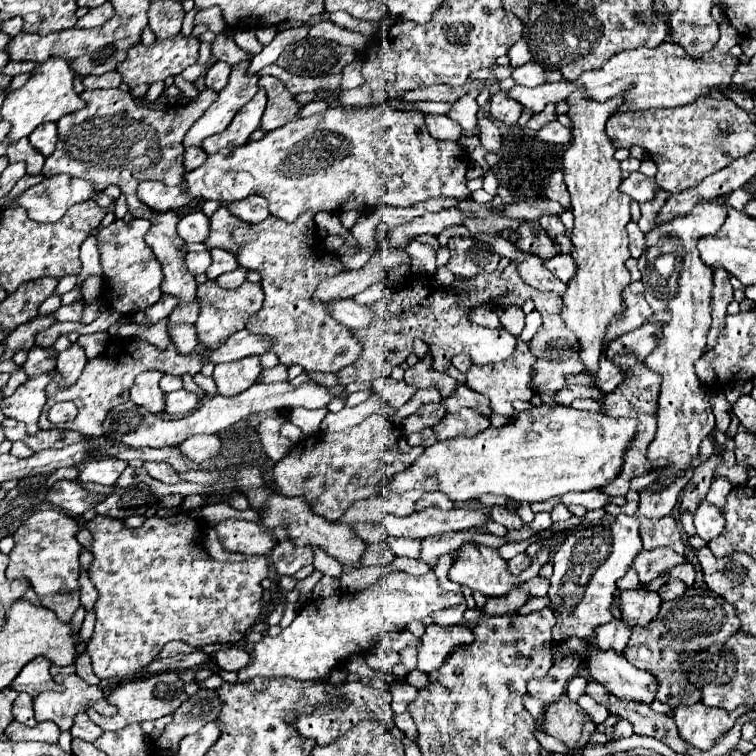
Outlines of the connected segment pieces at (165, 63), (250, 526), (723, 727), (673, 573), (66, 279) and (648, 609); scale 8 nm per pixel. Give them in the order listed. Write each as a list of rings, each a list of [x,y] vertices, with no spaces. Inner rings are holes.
[[[176,35],[176,39],[166,39],[164,43],[156,41],[152,47],[144,47],[142,43],[132,47],[132,51],[128,51],[128,59],[124,63],[120,63],[120,75],[122,81],[130,87],[138,87],[138,85],[152,85],[156,81],[164,81],[170,75],[180,75],[188,65],[198,61],[198,47],[200,41],[194,37],[182,37]]]
[[[224,519],[218,523],[216,531],[224,549],[230,553],[268,555],[268,551],[272,551],[276,545],[276,539],[272,537],[272,533],[266,531],[256,521]]]
[[[698,701],[696,705],[676,707],[674,721],[678,725],[682,739],[686,739],[690,745],[706,751],[744,713],[746,713],[746,706],[726,711],[722,707],[708,707],[702,701]]]
[[[684,563],[684,565],[672,567],[668,571],[668,575],[670,575],[670,579],[684,579],[684,583],[688,583],[688,587],[692,587],[694,585],[696,571],[694,571],[694,565],[692,563]]]
[[[67,275],[61,278],[58,282],[58,285],[54,291],[55,295],[62,296],[66,292],[74,289],[77,285],[77,277],[74,275]]]
[[[644,587],[622,591],[620,599],[622,599],[622,607],[620,607],[622,619],[624,623],[628,623],[628,627],[648,625],[658,615],[658,609],[662,605],[660,595]]]

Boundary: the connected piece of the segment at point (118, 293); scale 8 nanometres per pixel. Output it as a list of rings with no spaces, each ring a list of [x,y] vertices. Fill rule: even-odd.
[[[134,219],[132,223],[114,221],[112,225],[108,225],[98,233],[98,249],[102,257],[106,295],[110,299],[110,307],[120,311],[122,315],[144,311],[146,307],[154,305],[162,295],[160,291],[160,283],[164,279],[162,263],[156,259],[156,255],[144,241],[148,229],[150,221]]]

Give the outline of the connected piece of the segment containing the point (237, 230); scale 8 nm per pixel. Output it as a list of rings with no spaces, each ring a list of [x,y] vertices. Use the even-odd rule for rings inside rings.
[[[220,207],[210,217],[210,233],[204,241],[208,249],[220,247],[232,253],[238,263],[246,269],[260,269],[262,289],[264,289],[264,305],[256,317],[246,325],[252,333],[270,335],[274,341],[272,353],[278,355],[280,363],[302,365],[306,371],[340,371],[346,365],[352,365],[362,353],[362,343],[356,335],[336,323],[328,313],[326,301],[316,301],[316,287],[338,273],[348,271],[338,255],[330,255],[322,239],[316,237],[314,217],[302,215],[298,223],[286,223],[274,215],[264,219],[262,223],[246,223],[236,219],[226,207]]]

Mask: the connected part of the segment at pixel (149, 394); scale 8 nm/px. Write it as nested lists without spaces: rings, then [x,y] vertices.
[[[162,371],[140,373],[130,389],[130,401],[134,401],[140,407],[146,407],[150,413],[162,413],[164,411],[164,391],[158,385],[160,379],[162,379]]]

